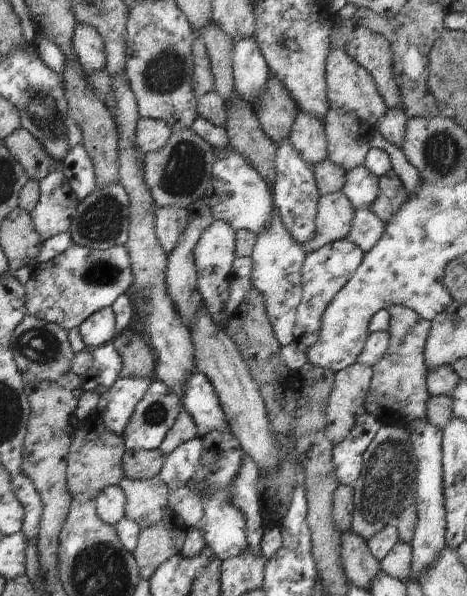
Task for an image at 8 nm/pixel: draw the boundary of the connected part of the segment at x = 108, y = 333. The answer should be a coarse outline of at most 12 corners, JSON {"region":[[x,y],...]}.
{"region":[[112,306],[93,313],[78,327],[88,349],[116,336]]}

